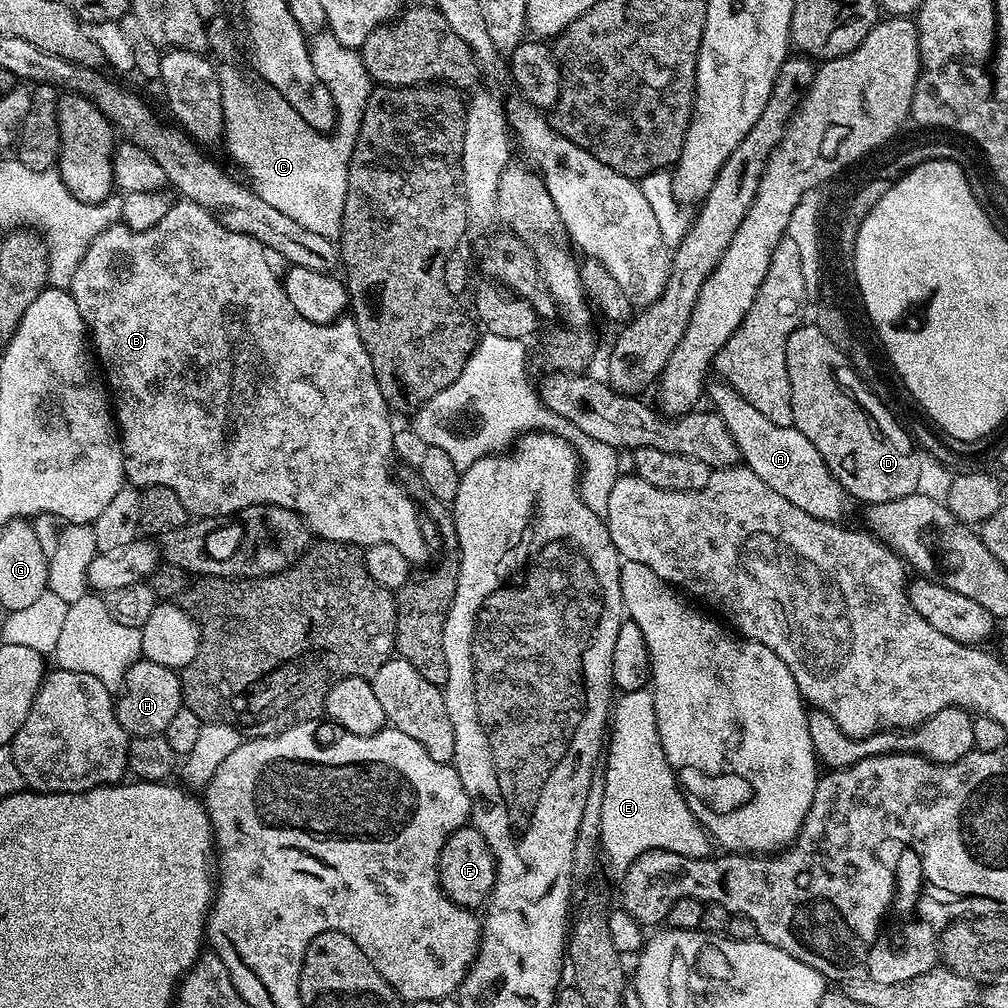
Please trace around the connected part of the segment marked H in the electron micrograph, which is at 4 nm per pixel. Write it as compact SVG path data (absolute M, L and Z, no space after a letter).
M139 658L126 670L124 683L119 687L114 703L118 722L129 737L164 733L184 703L177 669Z

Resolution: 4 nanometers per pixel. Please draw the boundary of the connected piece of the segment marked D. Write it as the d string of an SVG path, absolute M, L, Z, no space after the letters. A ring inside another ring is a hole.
M801 323L790 334L786 342L786 370L790 378L790 406L794 410L794 427L806 434L810 442L814 442L814 450L822 454L826 466L853 501L860 500L864 504L890 502L894 498L906 498L906 494L914 494L921 487L920 460L916 457L918 448L913 437L904 433L903 426L875 396L877 393L865 384L848 358L842 356L842 350L834 346L814 323Z

